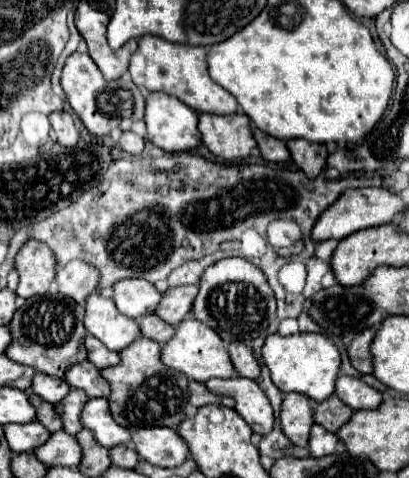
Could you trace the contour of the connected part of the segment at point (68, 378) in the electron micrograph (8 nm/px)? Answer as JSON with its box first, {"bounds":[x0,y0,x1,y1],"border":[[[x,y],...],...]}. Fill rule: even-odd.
{"bounds":[63,360,109,398],"border":[[[83,360],[83,362],[75,364],[75,366],[69,366],[63,380],[71,388],[83,390],[89,398],[99,398],[99,396],[107,398],[109,396],[109,384],[99,378],[99,370],[87,360]]]}

